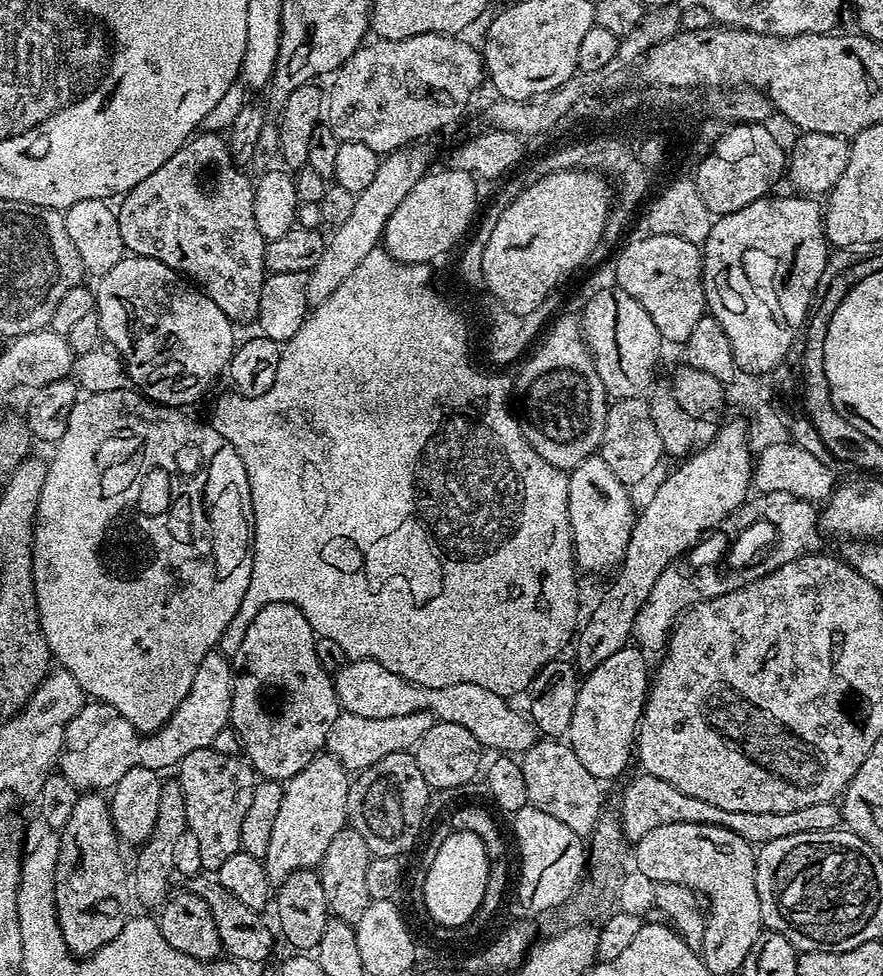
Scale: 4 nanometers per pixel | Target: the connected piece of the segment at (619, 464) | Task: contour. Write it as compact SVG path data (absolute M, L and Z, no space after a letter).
M645 397L615 399L609 405L606 426L603 427L603 438L598 449L598 454L614 476L628 488L634 488L634 485L644 481L655 470L665 453L657 426L654 425L653 407L646 401Z

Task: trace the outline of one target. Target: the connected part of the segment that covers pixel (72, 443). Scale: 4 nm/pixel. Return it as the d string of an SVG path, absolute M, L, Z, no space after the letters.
M131 387L122 390L109 390L106 394L94 394L89 392L81 395L76 401L74 410L70 410L70 418L66 422L66 434L51 449L52 460L47 461L48 473L46 482L42 482L42 494L38 498L36 507L36 527L32 529L32 573L34 574L34 590L36 591L36 601L38 602L38 614L40 615L40 625L42 634L48 643L48 649L52 651L52 659L59 667L64 668L74 678L78 678L78 686L93 701L109 704L118 710L133 726L145 734L157 732L178 710L182 698L190 690L190 682L194 682L194 674L198 674L198 666L202 666L202 658L206 658L208 652L213 651L219 645L222 634L226 626L234 619L234 614L238 614L238 606L242 606L242 597L246 595L246 586L250 586L250 574L252 573L252 499L250 498L250 482L246 478L246 466L242 466L242 458L238 458L238 450L218 430L212 428L211 423L195 420L192 416L187 416L187 411L178 408L169 408L167 404L156 404L147 396L140 395L139 391Z

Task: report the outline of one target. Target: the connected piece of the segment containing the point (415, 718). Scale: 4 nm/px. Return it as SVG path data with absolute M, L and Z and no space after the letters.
M341 711L340 716L334 718L334 726L330 726L326 752L327 755L338 758L338 762L342 762L342 766L347 768L349 773L355 774L364 768L374 766L374 762L382 762L382 758L386 758L386 754L398 754L415 749L417 742L422 738L422 734L426 734L426 730L430 730L433 722L434 717L431 712L402 714L398 718L364 718L358 714Z

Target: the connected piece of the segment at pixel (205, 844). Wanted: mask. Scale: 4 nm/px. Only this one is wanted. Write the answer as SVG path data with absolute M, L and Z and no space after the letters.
M210 747L186 754L178 765L178 779L182 798L186 798L188 831L198 838L202 869L218 869L226 858L230 858L230 854L240 851L242 818L250 807L250 798L254 798L258 773L247 759L218 754L218 750Z

